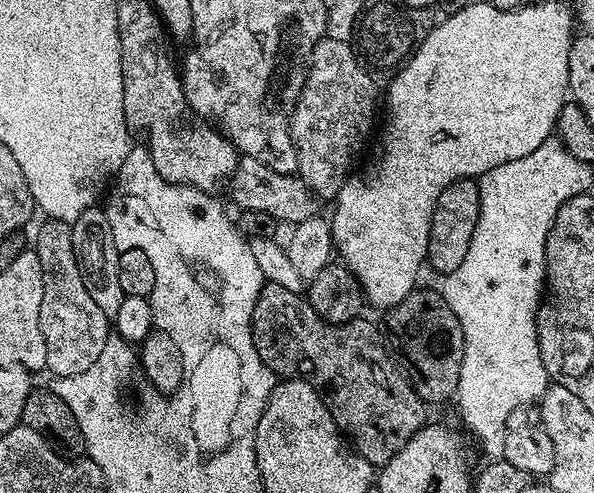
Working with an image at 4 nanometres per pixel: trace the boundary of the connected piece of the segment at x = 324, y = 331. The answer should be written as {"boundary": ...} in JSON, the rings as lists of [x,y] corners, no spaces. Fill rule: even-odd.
{"boundary":[[[265,282],[258,301],[254,301],[252,340],[258,357],[273,375],[301,379],[319,393],[326,409],[330,409],[330,417],[334,417],[354,450],[379,469],[406,445],[404,387],[410,379],[396,368],[375,329],[364,322],[326,321],[314,313],[301,292]]]}

